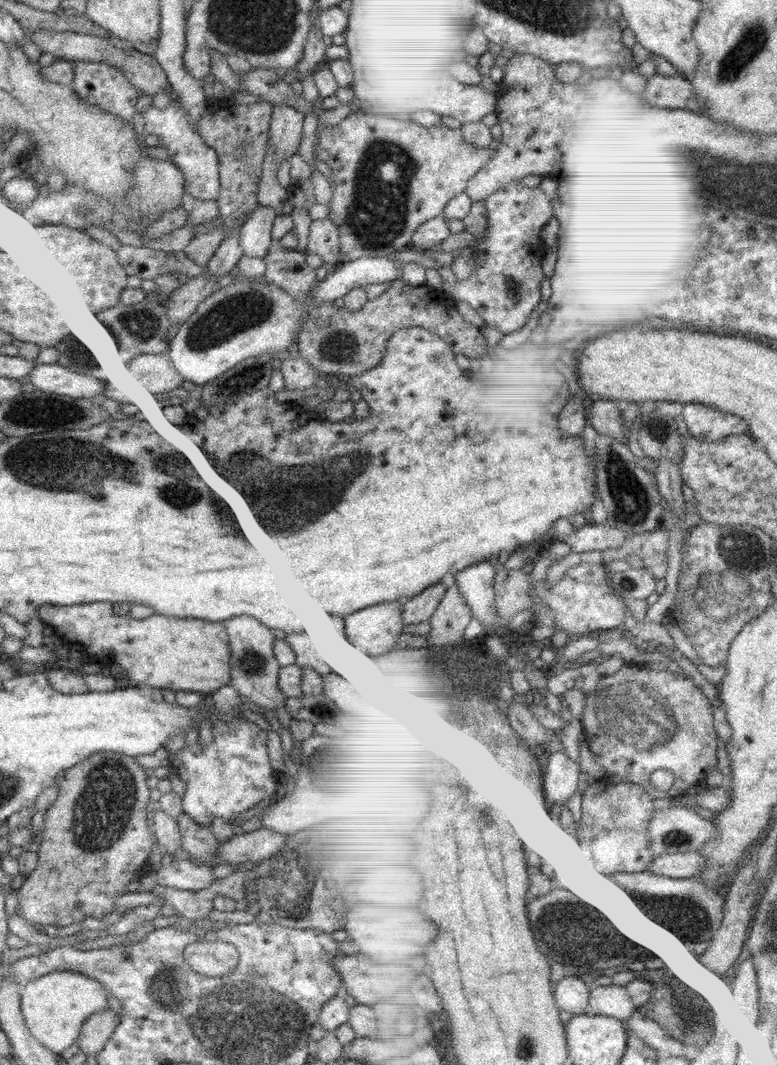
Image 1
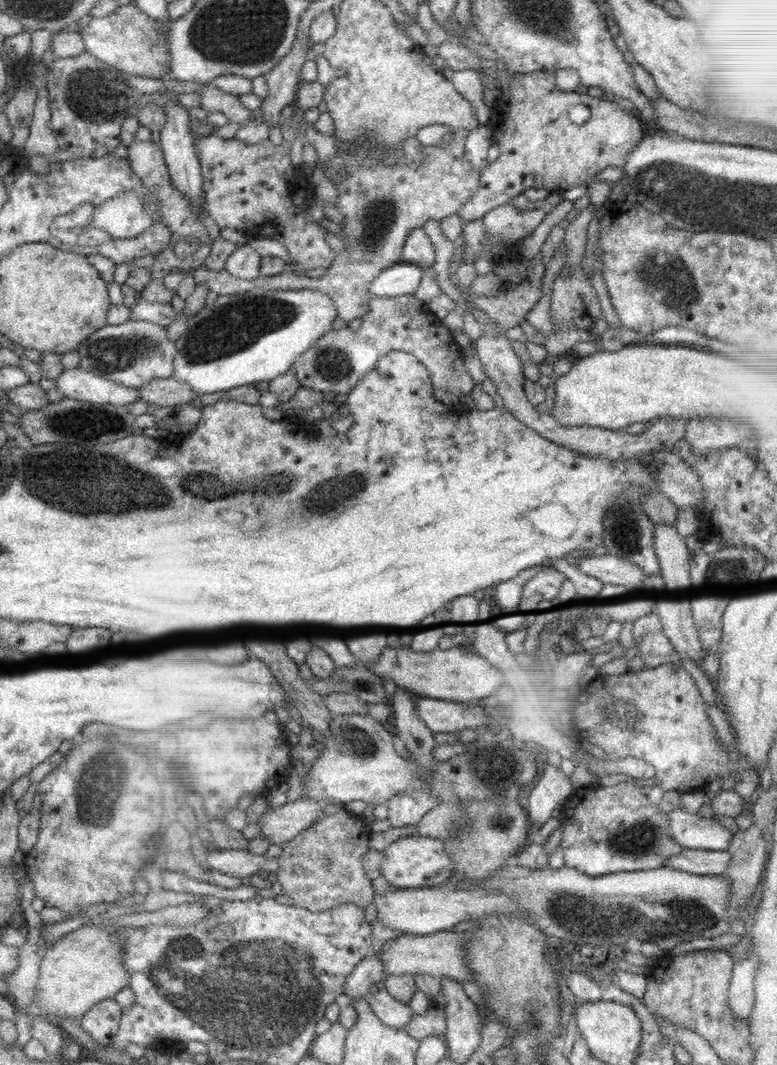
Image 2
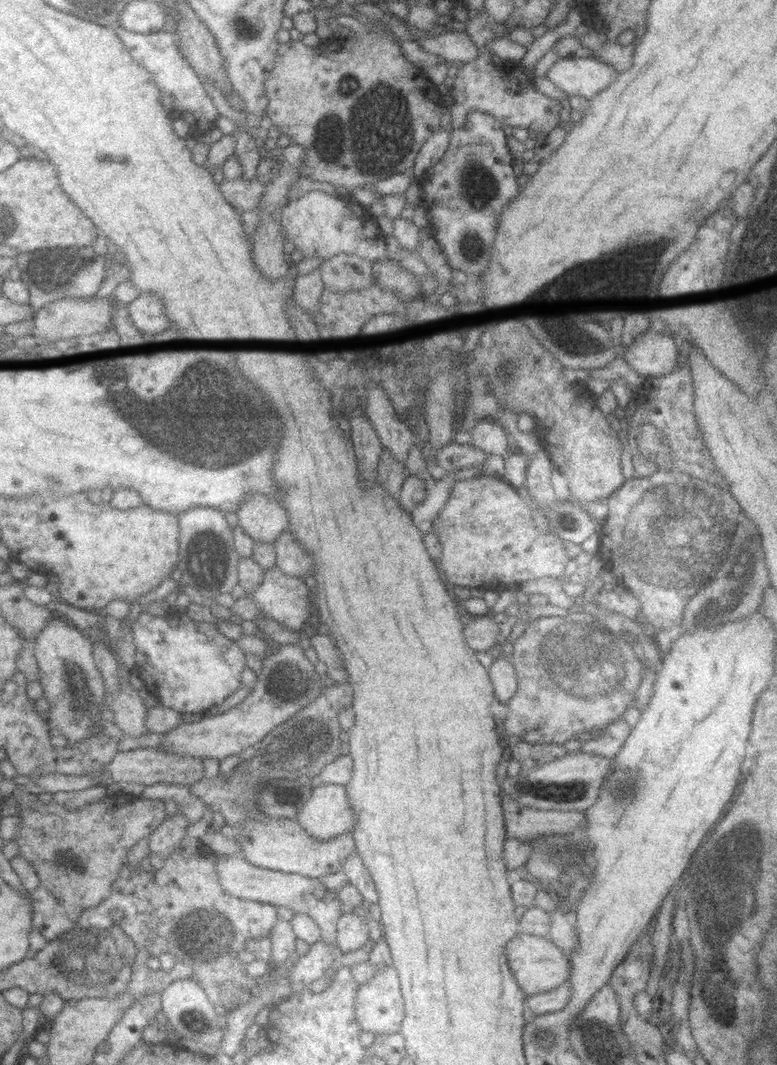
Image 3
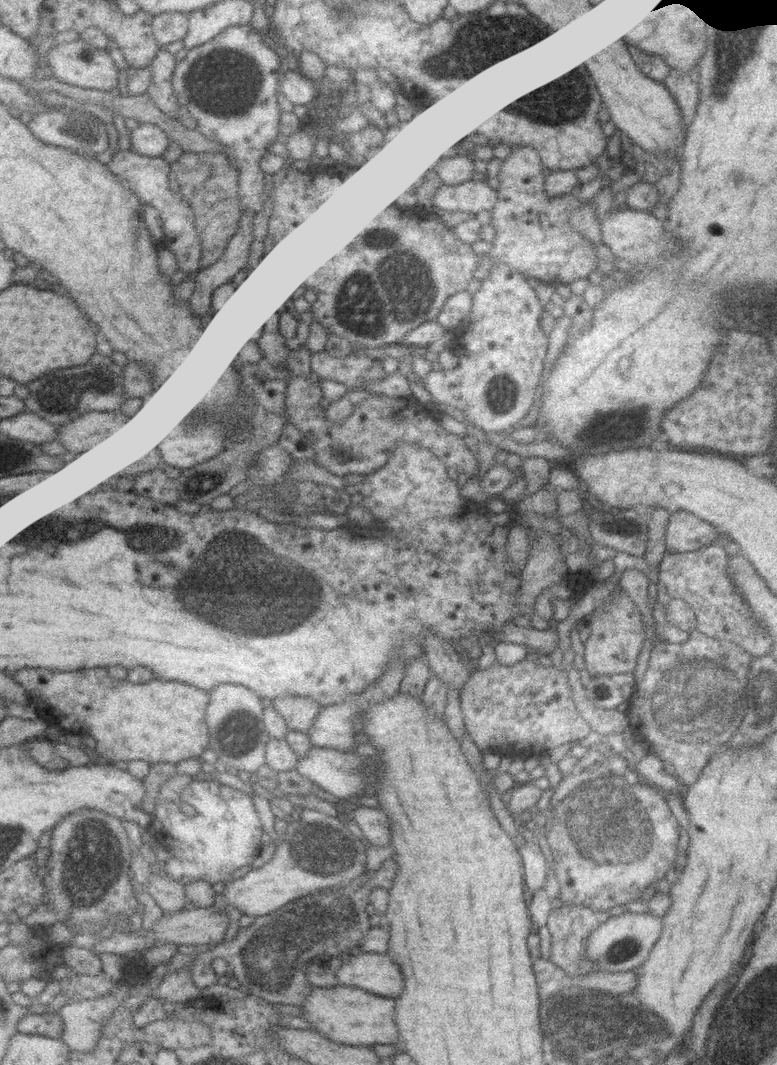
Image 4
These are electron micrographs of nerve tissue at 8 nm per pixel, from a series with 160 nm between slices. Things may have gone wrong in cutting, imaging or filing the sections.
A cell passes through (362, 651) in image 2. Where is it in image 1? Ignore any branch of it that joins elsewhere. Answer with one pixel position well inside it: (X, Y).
(373, 632)

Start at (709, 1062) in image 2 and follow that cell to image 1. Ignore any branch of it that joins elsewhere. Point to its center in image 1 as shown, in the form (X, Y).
(645, 1030)

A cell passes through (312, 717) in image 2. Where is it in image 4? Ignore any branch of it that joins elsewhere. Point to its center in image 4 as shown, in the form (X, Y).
(237, 737)

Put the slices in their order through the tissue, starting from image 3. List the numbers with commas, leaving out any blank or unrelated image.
3, 4, 1, 2

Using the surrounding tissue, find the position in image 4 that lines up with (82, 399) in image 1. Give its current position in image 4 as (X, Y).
(60, 444)

